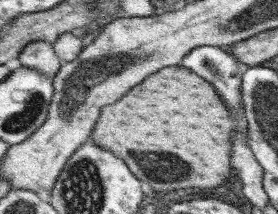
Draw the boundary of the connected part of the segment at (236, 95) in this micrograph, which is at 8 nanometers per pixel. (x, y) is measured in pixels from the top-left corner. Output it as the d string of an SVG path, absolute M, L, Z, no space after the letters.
M200 46L185 58L183 65L213 82L217 90L225 94L225 102L229 102L229 108L235 114L246 108L243 86L248 67L233 53L225 52L220 46Z

